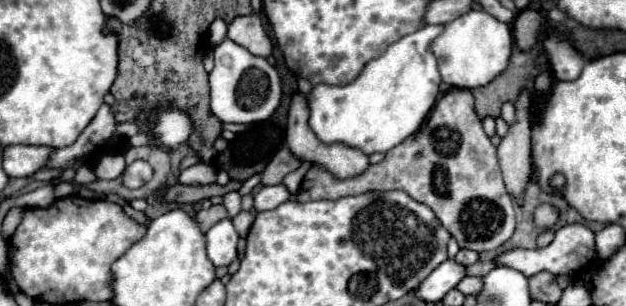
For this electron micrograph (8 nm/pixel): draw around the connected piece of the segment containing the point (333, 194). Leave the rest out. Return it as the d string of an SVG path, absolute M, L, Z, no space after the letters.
M469 89L447 91L435 103L429 119L415 135L393 147L393 151L387 151L381 163L369 165L359 177L339 181L325 169L313 165L303 179L297 201L335 201L347 195L391 189L401 189L415 201L431 207L461 249L473 249L479 253L493 251L515 231L513 199L503 185L497 149L485 135L481 121L473 111L473 95Z

